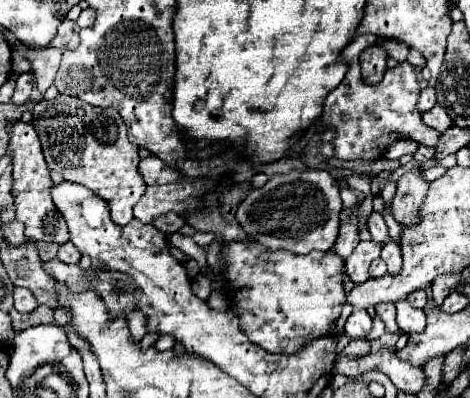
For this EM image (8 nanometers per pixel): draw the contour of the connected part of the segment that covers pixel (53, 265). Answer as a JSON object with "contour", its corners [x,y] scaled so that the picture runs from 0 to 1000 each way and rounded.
{"contour":[[[126,653],[91,658],[96,683],[138,709],[155,734],[198,729],[215,744],[223,769],[236,789],[274,789],[287,779],[287,729],[291,714],[266,683],[236,683],[236,678],[202,678],[202,673],[172,673],[155,663],[134,663]]]}

